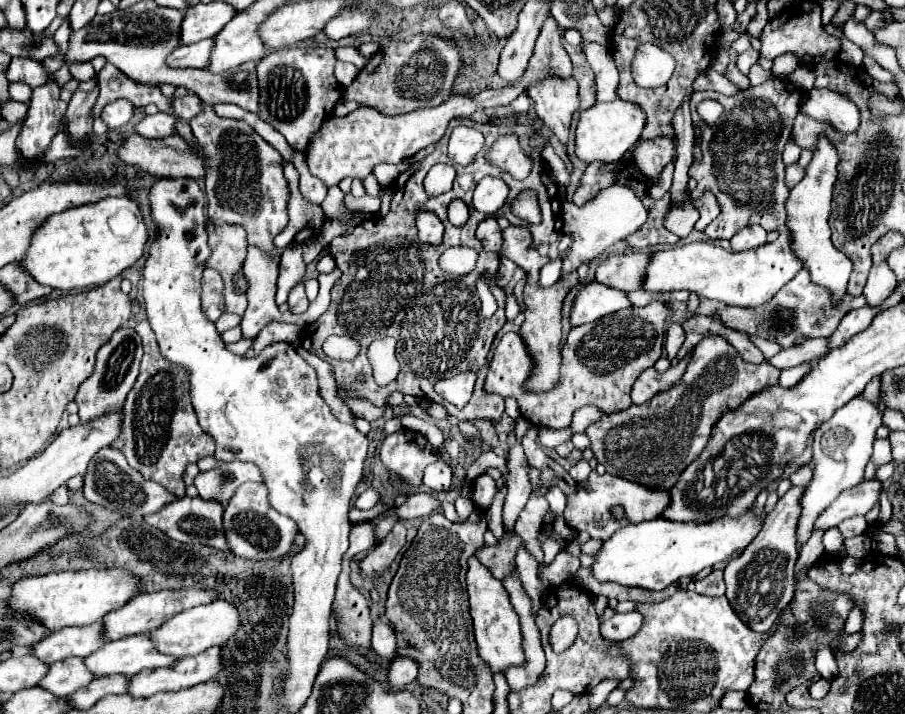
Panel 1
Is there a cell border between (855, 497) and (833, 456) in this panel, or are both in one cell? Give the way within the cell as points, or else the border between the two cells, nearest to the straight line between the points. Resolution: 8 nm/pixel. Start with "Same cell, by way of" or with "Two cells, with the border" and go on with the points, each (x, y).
Two cells, with the border (814, 530), (819, 515), (822, 515), (823, 511), (826, 511), (835, 502), (835, 499), (843, 494), (843, 491), (859, 485), (863, 480)

